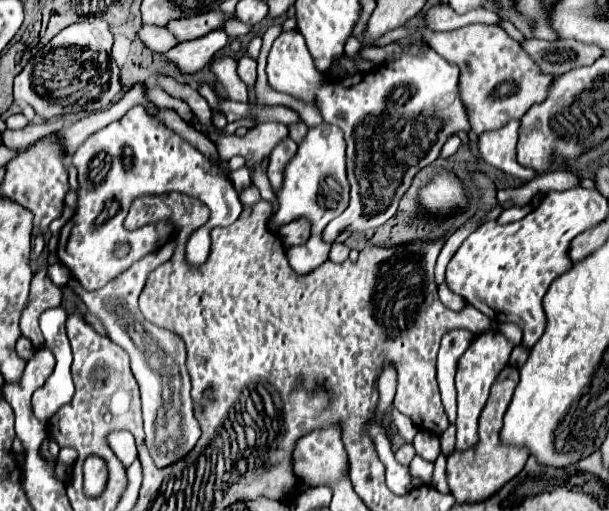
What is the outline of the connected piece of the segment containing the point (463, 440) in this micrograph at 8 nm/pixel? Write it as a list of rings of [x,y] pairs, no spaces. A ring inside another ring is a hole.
[[[493,329],[493,331],[477,335],[473,339],[473,343],[469,345],[469,349],[461,355],[461,359],[457,363],[457,377],[455,377],[457,403],[459,403],[459,415],[455,421],[455,425],[457,425],[457,449],[469,449],[477,443],[479,413],[481,413],[487,397],[489,397],[489,387],[493,385],[499,371],[507,365],[511,349],[513,349],[511,343],[499,331]]]

